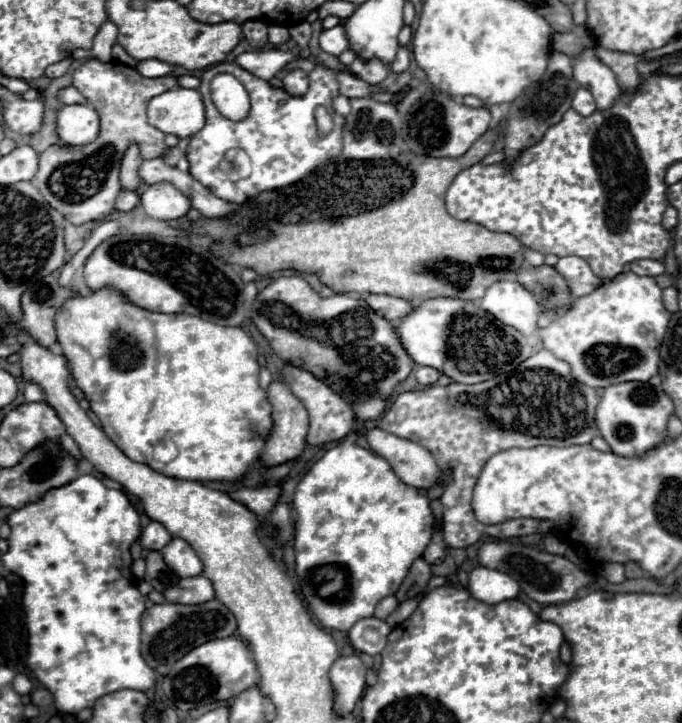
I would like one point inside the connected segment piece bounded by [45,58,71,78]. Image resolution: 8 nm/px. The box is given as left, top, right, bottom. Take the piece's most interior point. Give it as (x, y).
(55, 70)

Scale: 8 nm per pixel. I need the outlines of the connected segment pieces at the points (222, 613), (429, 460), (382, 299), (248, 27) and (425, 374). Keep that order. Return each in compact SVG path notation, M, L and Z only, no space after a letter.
M209 600L199 606L183 606L183 604L153 604L145 610L141 618L143 640L141 640L141 654L151 668L165 664L171 656L185 656L195 646L201 646L215 638L227 638L237 632L237 620L221 604L219 600Z
M379 428L369 430L367 442L373 452L389 460L391 468L401 476L401 480L405 480L405 484L413 484L413 488L419 490L427 490L437 484L439 470L431 452L411 440L381 434L383 432Z
M367 294L363 296L369 306L379 314L379 316L385 316L387 320L391 322L397 322L401 320L401 316L407 316L409 312L413 312L415 304L407 302L407 300L401 300L401 298L395 298L395 296L377 296L377 294Z
M247 20L242 24L243 36L254 49L263 48L268 42L268 23L263 20Z
M419 366L417 368L417 372L415 372L415 376L417 376L417 382L419 384L423 384L423 386L431 386L431 384L435 384L437 382L437 378L439 378L439 370L435 370L435 368L429 368L429 366Z

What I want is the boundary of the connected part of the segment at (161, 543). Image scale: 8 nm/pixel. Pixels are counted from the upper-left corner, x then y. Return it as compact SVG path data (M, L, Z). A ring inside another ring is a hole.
M151 522L143 532L141 532L141 546L147 550L161 550L165 548L165 544L169 544L169 540L173 540L173 536L167 532L167 528L159 522Z

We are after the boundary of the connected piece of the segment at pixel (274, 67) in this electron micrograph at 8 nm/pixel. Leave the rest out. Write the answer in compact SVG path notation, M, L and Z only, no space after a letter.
M251 50L243 52L235 58L235 64L245 68L247 72L253 72L255 76L261 76L263 80L271 80L287 62L291 62L293 54L291 52L281 52L281 50Z

